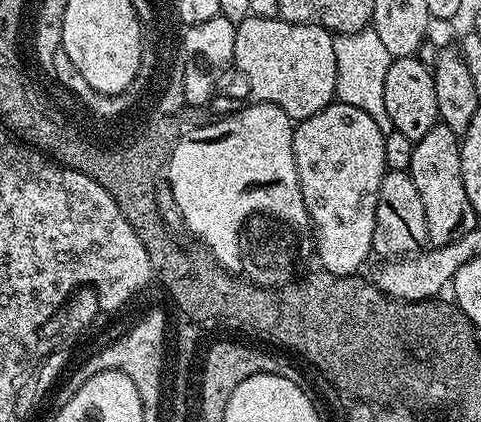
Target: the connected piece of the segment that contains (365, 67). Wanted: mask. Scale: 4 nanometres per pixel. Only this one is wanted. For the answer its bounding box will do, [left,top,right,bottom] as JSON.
[333,28,395,134]

